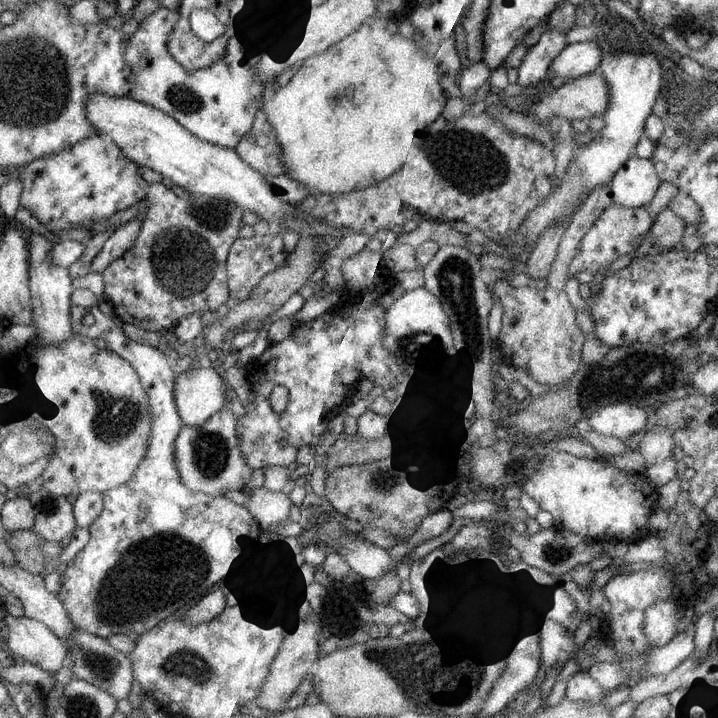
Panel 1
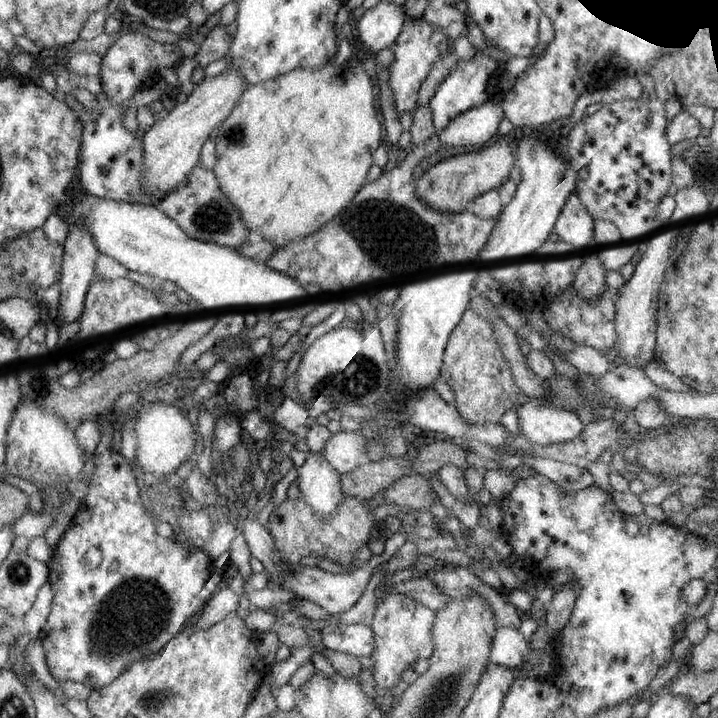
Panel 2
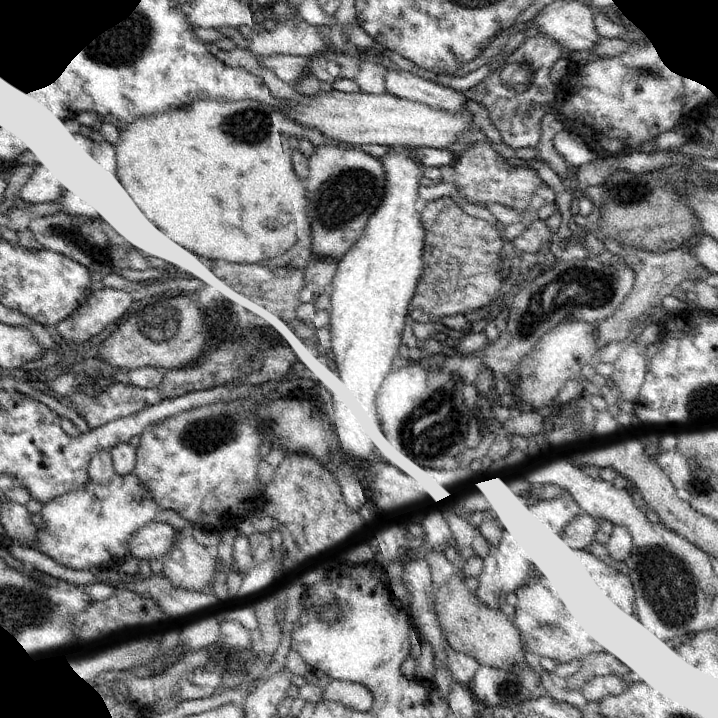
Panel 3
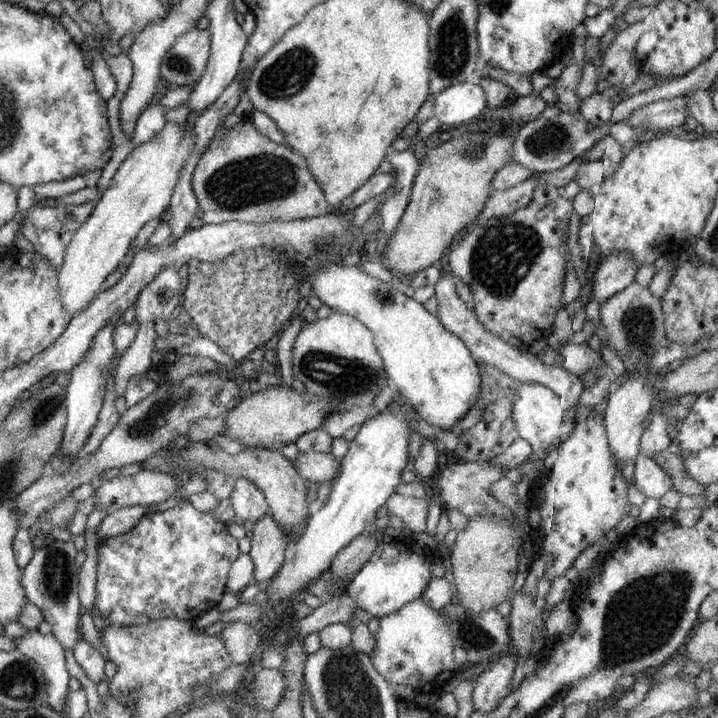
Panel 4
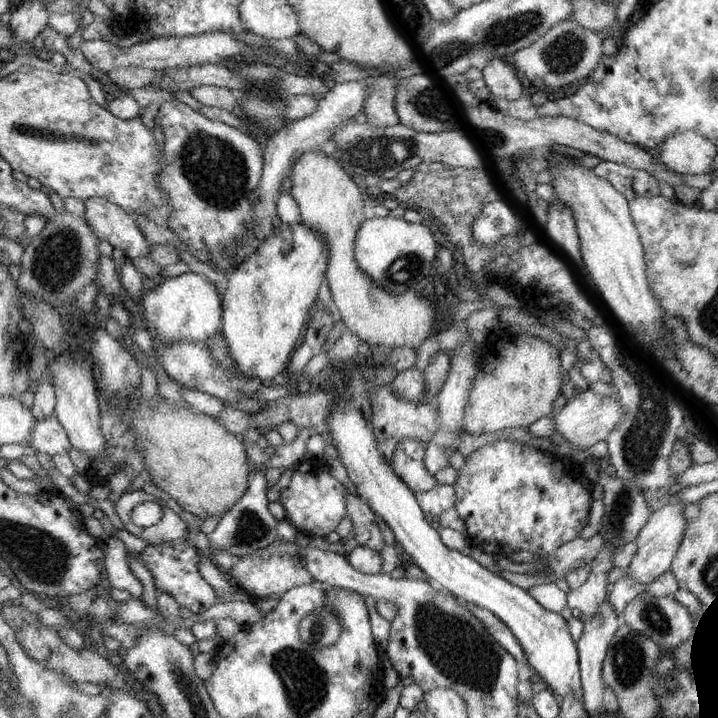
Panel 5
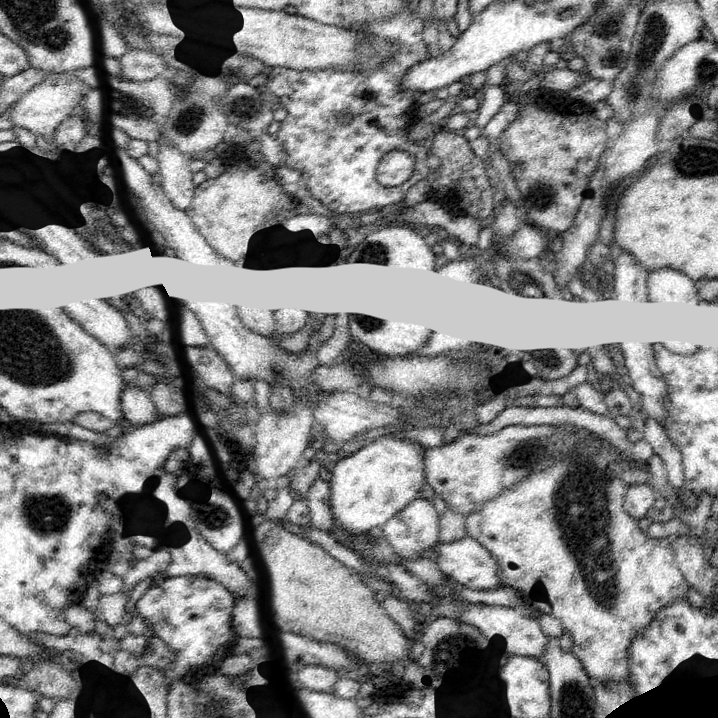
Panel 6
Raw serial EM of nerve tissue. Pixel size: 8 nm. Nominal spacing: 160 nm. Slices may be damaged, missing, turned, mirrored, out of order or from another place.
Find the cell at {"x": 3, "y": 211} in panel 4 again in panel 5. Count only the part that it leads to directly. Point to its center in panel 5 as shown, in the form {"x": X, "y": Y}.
{"x": 685, "y": 152}

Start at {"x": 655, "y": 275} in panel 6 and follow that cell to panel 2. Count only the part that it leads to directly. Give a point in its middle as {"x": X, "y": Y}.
{"x": 478, "y": 126}

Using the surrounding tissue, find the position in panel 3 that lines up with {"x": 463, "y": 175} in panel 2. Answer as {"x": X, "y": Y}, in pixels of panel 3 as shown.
{"x": 130, "y": 336}

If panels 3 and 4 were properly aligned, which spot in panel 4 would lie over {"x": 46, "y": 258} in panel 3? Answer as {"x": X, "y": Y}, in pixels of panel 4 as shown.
{"x": 488, "y": 23}

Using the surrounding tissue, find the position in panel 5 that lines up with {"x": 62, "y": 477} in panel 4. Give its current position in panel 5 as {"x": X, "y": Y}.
{"x": 645, "y": 403}

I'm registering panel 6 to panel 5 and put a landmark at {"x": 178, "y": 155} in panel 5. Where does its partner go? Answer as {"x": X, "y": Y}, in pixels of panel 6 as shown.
{"x": 564, "y": 477}

